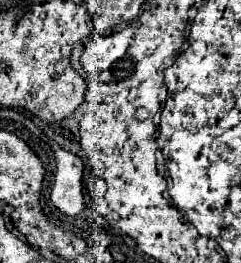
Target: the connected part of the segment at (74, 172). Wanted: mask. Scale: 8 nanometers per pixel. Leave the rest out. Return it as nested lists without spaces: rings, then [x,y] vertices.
[[[57,143],[53,153],[57,161],[57,171],[49,199],[63,215],[75,217],[83,209],[83,195],[81,195],[83,161],[73,153],[63,151]]]

